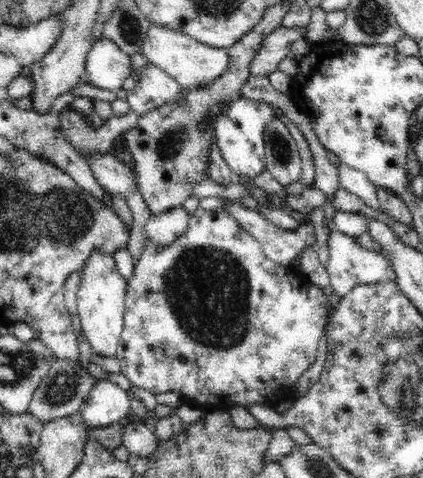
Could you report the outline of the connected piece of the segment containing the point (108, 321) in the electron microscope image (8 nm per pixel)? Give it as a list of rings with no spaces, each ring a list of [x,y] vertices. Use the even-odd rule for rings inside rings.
[[[93,250],[81,268],[81,283],[77,292],[77,307],[82,333],[90,343],[93,353],[102,357],[113,357],[118,352],[119,339],[124,327],[125,295],[127,281],[119,272],[113,254]]]

